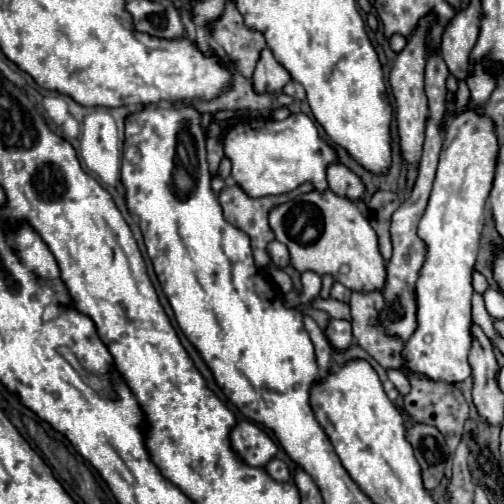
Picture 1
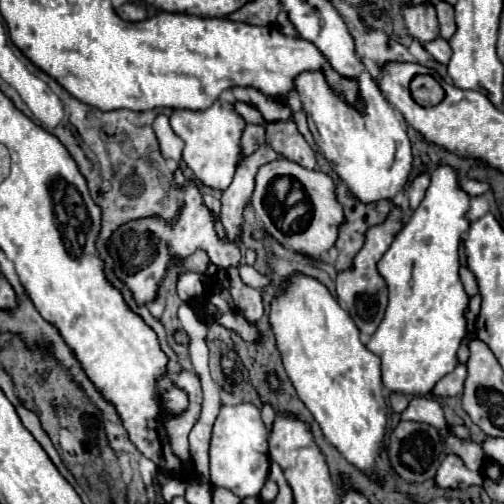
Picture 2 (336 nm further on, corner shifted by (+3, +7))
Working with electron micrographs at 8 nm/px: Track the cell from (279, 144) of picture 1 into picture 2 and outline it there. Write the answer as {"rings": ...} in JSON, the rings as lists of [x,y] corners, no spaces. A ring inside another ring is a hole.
{"rings":[[[217,99],[207,111],[185,111],[175,109],[169,117],[175,135],[179,135],[185,143],[183,161],[193,171],[195,179],[211,189],[227,189],[233,181],[233,173],[241,153],[241,133],[245,129],[243,117],[235,113],[231,103]]]}

